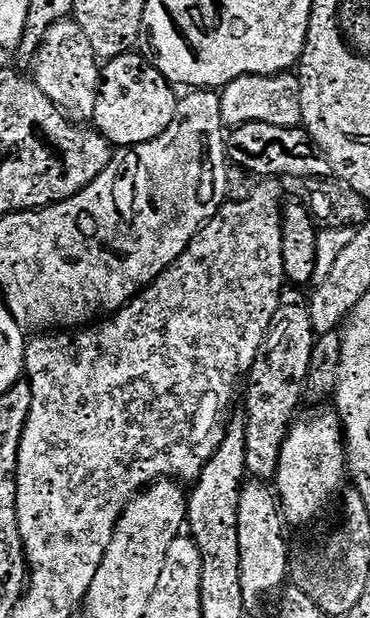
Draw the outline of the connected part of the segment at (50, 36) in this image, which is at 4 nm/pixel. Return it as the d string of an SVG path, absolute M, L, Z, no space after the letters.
M66 19L59 22L51 31L47 31L45 41L37 50L32 62L32 80L37 88L51 99L53 106L75 125L84 126L92 122L95 115L97 91L101 87L101 70L99 59L93 54L93 48L81 36L81 29L76 21Z

